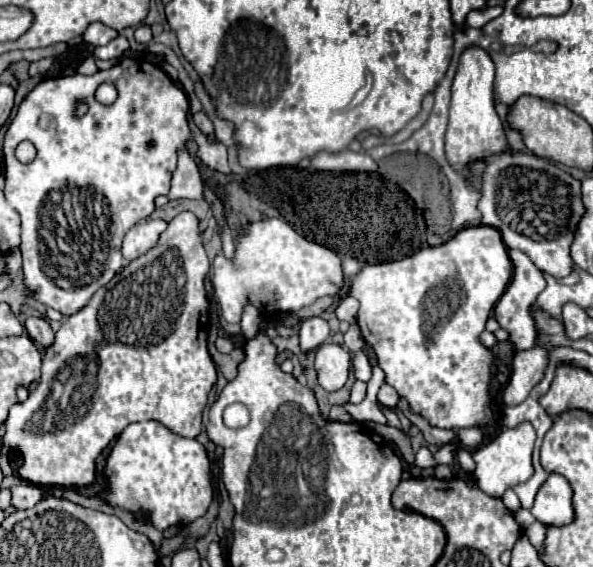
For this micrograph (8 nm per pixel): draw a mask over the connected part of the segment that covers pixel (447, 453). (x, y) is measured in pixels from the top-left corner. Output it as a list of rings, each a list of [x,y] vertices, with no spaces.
[[[450,442],[450,444],[442,446],[442,448],[438,448],[438,450],[434,452],[436,462],[438,462],[438,464],[450,464],[450,460],[454,458],[454,454],[456,454],[456,450],[458,450],[458,448],[460,448],[460,444],[458,444],[458,442]]]

